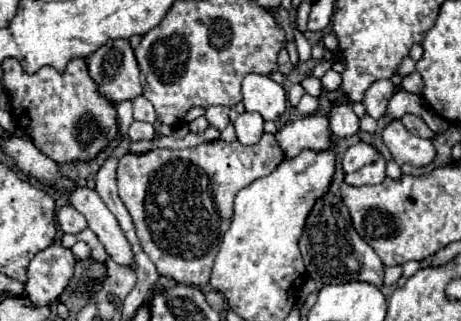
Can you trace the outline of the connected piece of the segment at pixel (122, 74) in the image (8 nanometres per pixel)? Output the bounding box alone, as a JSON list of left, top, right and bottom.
[87,40,141,104]

